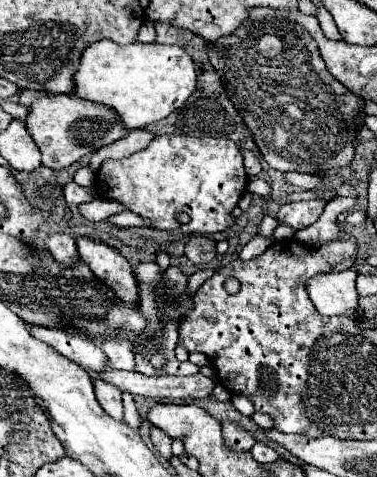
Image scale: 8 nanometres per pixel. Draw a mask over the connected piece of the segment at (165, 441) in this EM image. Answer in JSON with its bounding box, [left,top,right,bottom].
[151,427,171,459]

